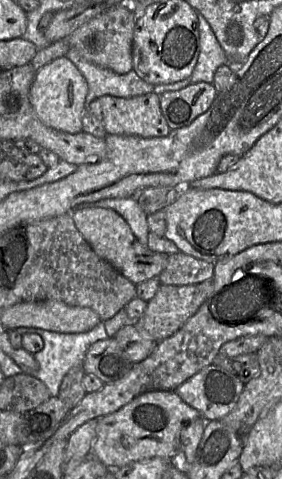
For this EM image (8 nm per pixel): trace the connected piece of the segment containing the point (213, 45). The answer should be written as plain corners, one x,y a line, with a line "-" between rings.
197,12
200,35
200,52
192,74
186,78
189,84
212,83
216,70
228,63
228,57
217,41
217,38
207,20

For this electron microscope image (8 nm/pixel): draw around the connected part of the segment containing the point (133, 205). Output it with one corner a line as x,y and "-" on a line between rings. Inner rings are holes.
134,197
102,199
85,203
81,207
106,208
117,212
126,221
137,240
144,246
148,244
148,234
150,232
147,224
148,215

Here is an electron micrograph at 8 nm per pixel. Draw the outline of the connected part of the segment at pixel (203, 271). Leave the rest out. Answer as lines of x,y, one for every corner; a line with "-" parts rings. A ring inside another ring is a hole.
182,253
168,256
167,264
158,276
161,284
191,285
213,279
214,263

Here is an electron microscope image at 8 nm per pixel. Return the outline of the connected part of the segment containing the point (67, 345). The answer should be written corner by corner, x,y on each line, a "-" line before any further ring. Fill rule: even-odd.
100,322
94,328
82,333
60,333
44,330
41,328
20,327
16,329
21,335
38,334
44,341
44,347
40,352
33,354
38,363
38,370
34,372
34,377
41,380
49,389
51,396
58,396
60,385
64,376
70,369
83,366
85,355
89,347
98,340
107,339
111,336
105,330
104,324

